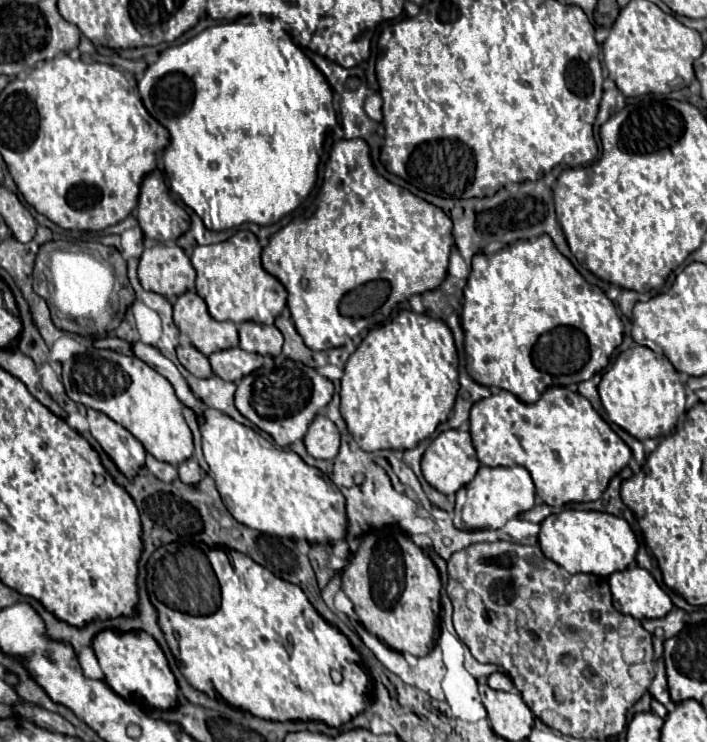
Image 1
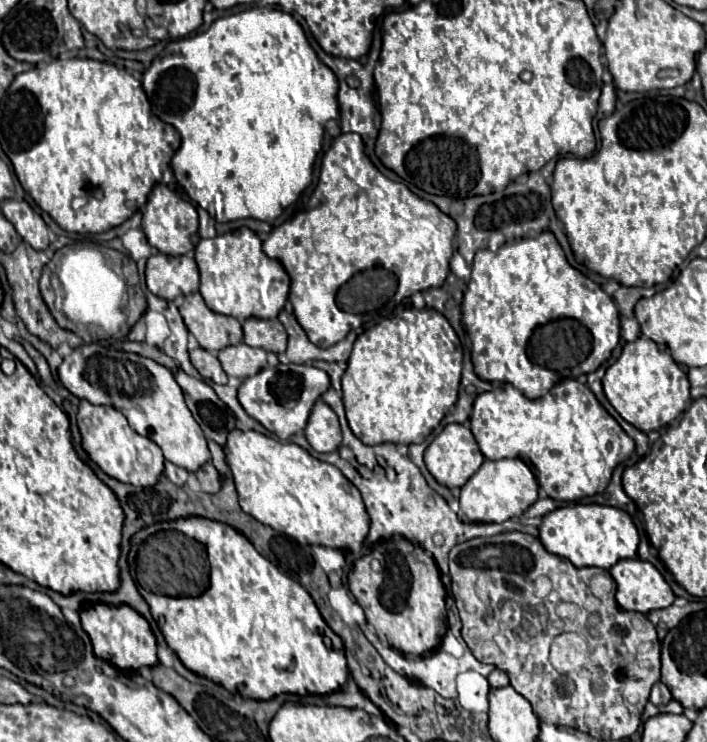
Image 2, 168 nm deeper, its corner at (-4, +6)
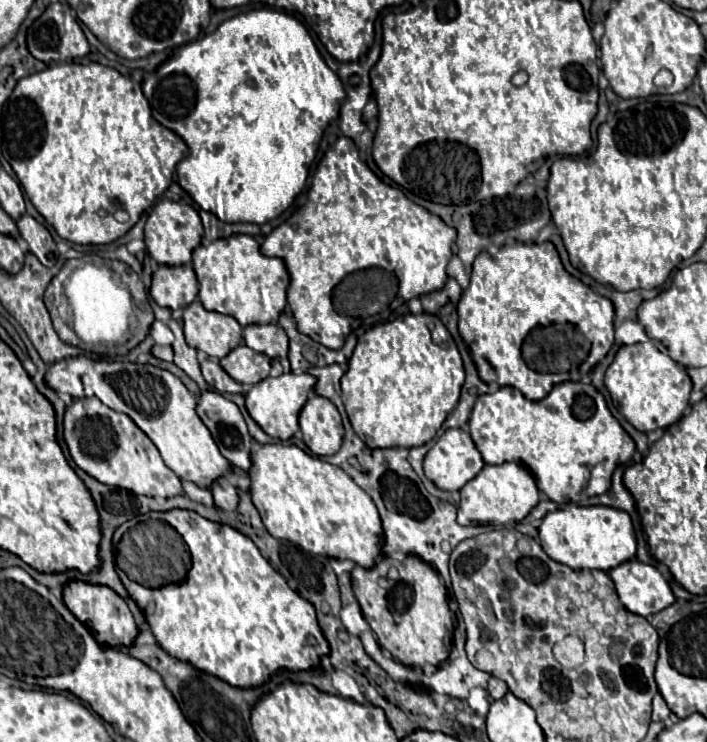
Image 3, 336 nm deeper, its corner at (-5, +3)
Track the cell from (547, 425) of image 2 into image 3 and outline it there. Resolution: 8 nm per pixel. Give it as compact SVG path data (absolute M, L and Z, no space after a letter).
M563 382L557 384L543 400L527 400L517 388L499 388L493 394L479 396L469 418L469 434L487 464L523 462L537 480L537 488L553 502L579 502L605 494L611 488L611 474L635 454L635 442L609 412L605 398L591 384Z

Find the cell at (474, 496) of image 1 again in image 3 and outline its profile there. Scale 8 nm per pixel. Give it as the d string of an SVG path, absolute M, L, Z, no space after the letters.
M505 462L499 466L485 464L479 476L475 480L469 480L460 490L459 506L457 506L457 518L467 516L477 524L493 524L503 526L507 522L521 522L531 508L539 500L539 490L535 484L535 476L529 468L519 466L515 462Z

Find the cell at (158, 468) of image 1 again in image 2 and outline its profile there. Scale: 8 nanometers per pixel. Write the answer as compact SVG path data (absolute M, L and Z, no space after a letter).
M166 461L166 477L174 483L174 485L178 485L178 487L182 487L182 485L186 485L186 481L188 481L188 471L186 469L182 469L182 467L176 467L176 465L172 465L172 463L168 463Z

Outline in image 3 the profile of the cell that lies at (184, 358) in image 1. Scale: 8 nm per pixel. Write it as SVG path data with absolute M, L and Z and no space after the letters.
M207 358L201 362L201 372L203 372L203 378L207 380L209 386L217 388L217 392L243 392L243 386L239 382L235 382L221 366L219 362Z

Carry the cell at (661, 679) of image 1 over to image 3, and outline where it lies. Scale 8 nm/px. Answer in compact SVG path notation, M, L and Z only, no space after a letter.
M657 694L653 698L653 720L665 720L669 714L671 714L671 710L669 710L667 702L663 700L661 694Z

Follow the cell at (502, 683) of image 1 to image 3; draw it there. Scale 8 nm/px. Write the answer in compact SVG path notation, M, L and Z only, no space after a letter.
M491 676L487 690L489 690L489 696L491 696L493 700L499 700L499 698L503 698L503 696L507 694L507 690L509 690L509 688L507 688L507 684L505 684L503 680L499 680L499 678Z

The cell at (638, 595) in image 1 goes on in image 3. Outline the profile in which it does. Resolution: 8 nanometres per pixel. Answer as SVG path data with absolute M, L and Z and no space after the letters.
M627 560L609 570L623 606L639 616L651 616L675 602L663 574L639 560Z

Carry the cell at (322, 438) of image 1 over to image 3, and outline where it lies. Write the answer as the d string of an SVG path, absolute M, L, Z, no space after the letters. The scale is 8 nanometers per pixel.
M309 396L299 414L305 444L315 456L331 456L341 448L343 422L337 408L323 396Z

